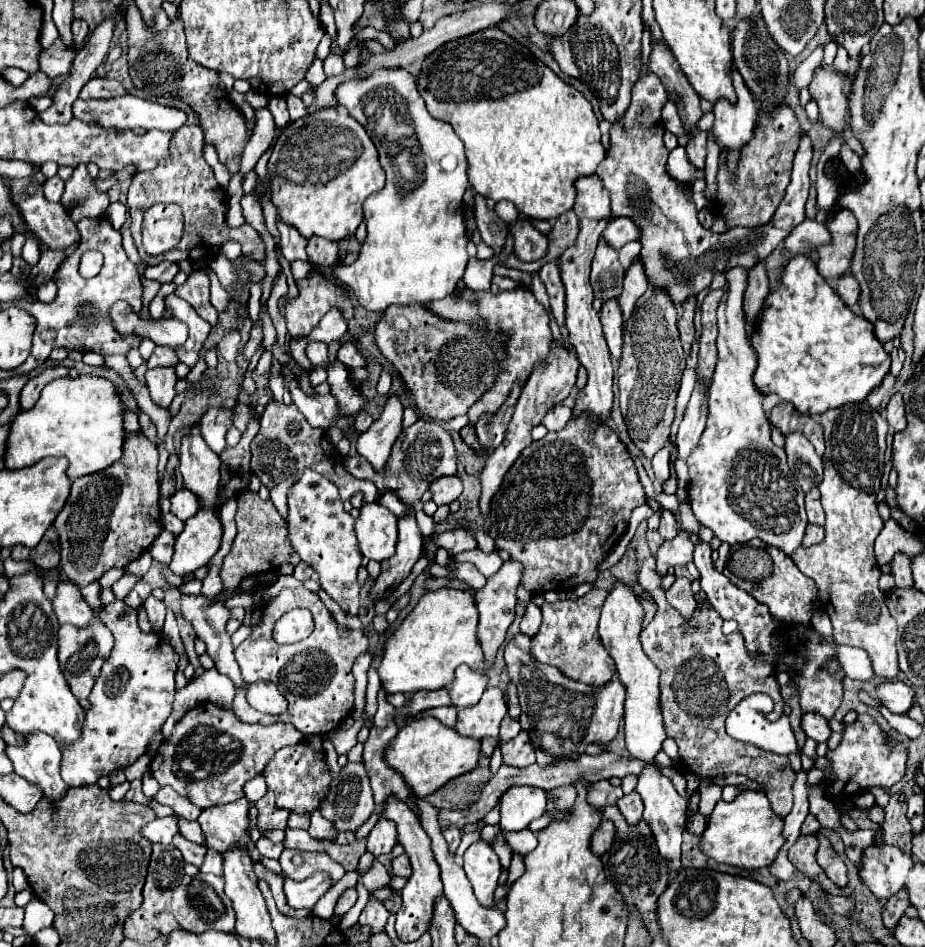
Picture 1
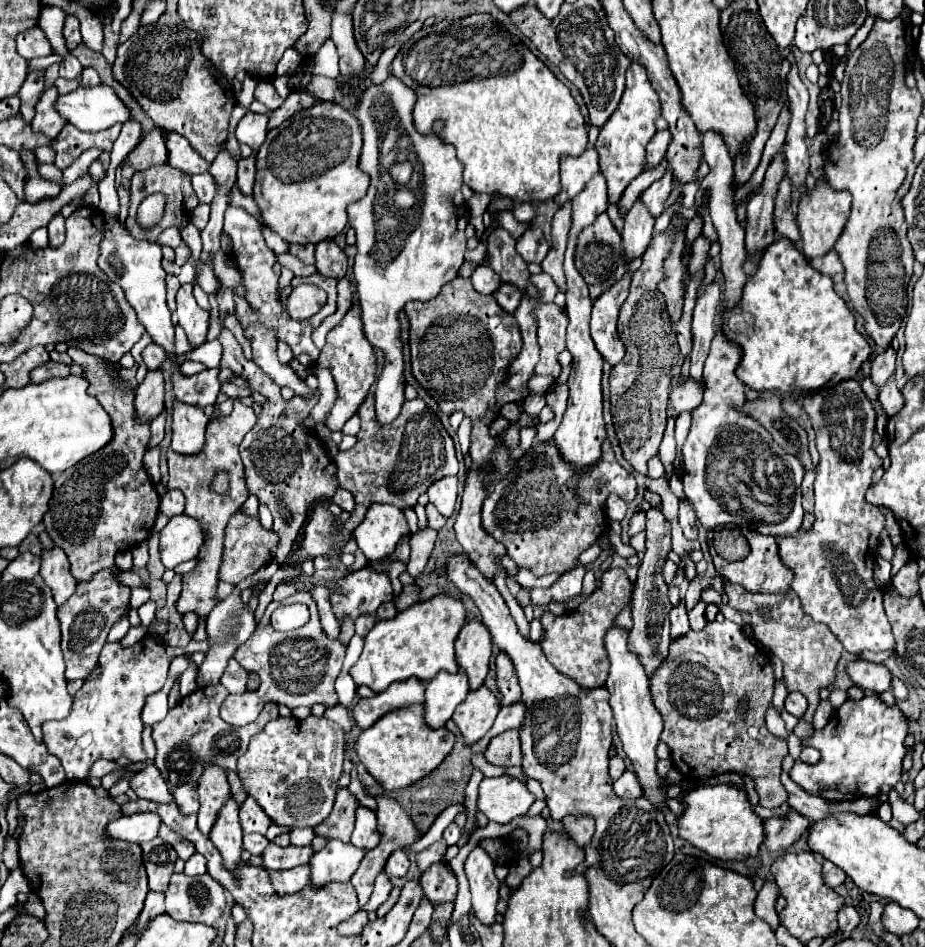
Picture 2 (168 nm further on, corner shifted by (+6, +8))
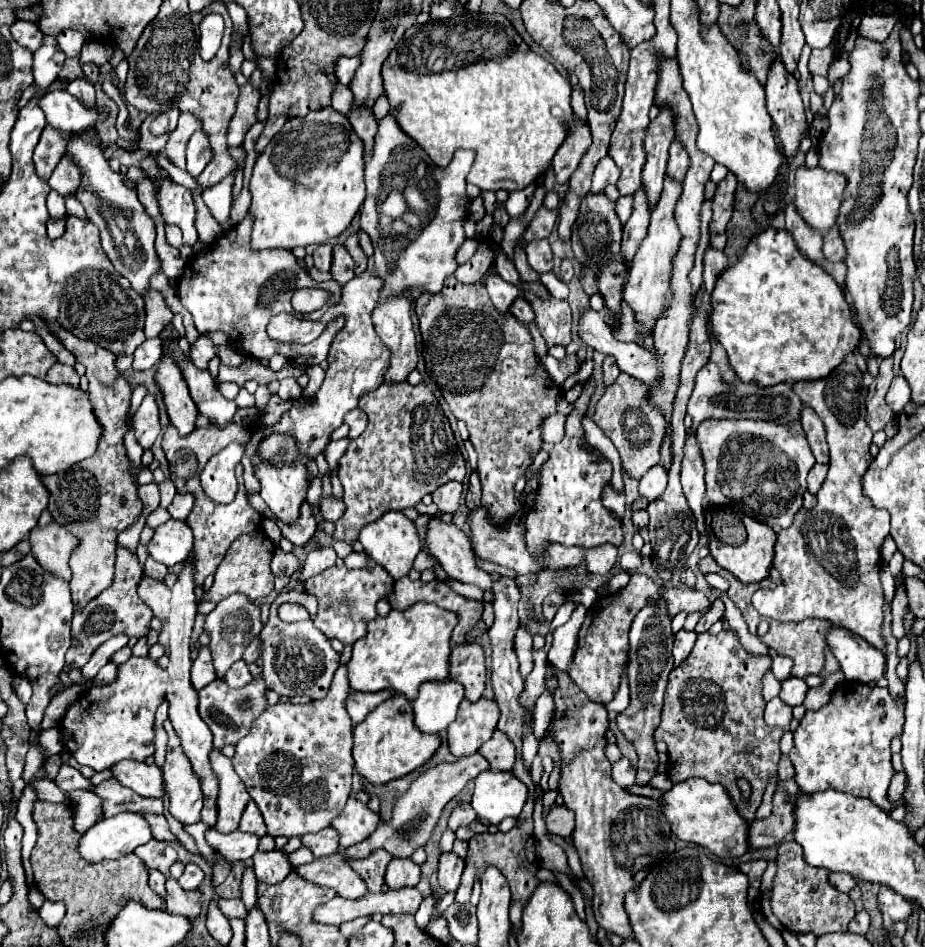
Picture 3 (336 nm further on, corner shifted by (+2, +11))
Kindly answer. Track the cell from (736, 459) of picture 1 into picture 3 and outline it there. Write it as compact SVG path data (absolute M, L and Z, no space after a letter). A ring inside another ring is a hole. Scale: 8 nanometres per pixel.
M712 419L700 423L700 427L696 429L696 437L700 441L700 449L706 465L708 503L754 517L756 521L772 527L776 533L794 521L796 511L802 507L802 495L806 491L806 475L816 463L800 421L792 421L790 427L786 427L774 421Z

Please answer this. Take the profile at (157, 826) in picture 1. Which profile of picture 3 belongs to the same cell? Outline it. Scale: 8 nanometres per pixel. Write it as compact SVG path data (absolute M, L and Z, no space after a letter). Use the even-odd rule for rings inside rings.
M120 813L94 823L78 843L78 853L86 863L118 859L150 841L148 823L140 813Z

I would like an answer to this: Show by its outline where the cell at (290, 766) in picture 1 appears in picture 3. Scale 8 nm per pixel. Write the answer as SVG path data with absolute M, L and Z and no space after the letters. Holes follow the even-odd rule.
M340 665L330 691L324 699L310 701L306 705L292 703L276 703L270 705L250 727L250 733L236 743L236 753L232 757L234 771L240 775L246 785L252 801L258 805L268 835L278 837L296 837L306 833L318 833L320 829L330 827L332 819L340 815L344 809L350 791L352 791L352 719L344 709L344 701L348 699L350 685L346 677L346 665Z

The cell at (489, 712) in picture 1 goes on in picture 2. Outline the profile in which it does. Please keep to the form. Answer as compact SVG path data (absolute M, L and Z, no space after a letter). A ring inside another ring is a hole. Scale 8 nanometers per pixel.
M480 686L478 690L472 690L466 696L460 708L456 708L452 720L460 728L466 744L472 746L492 728L498 710L500 710L498 698L490 692L490 688Z

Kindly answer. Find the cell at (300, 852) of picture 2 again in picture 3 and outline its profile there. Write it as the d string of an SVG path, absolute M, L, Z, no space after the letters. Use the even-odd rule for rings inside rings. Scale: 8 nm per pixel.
M274 849L270 853L262 853L258 851L254 857L254 873L256 873L256 879L260 883L266 883L266 885L274 885L274 883L280 883L290 871L290 863L288 863L288 857Z

